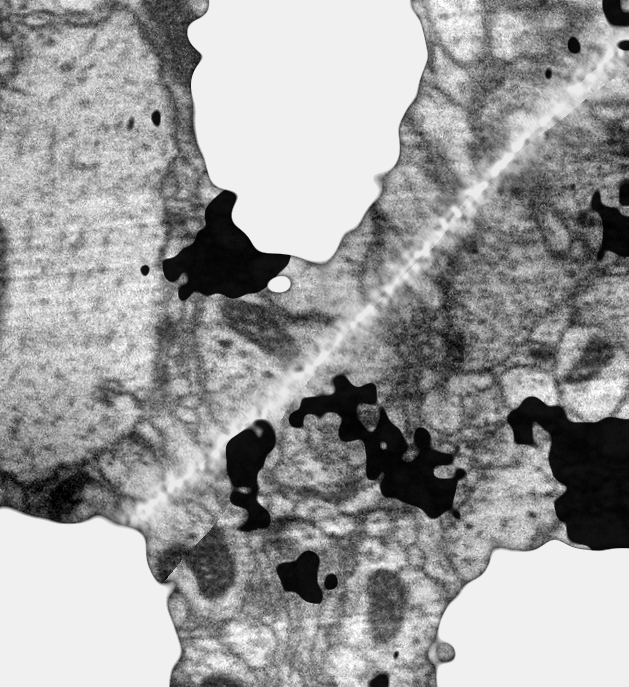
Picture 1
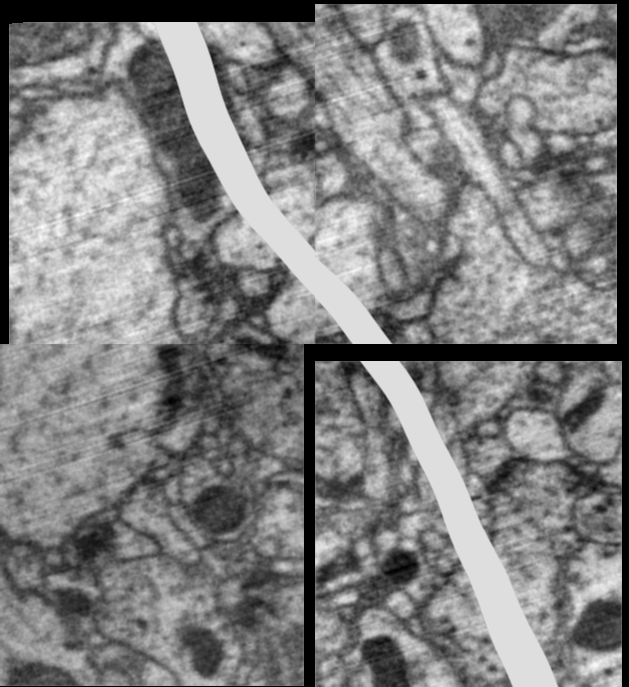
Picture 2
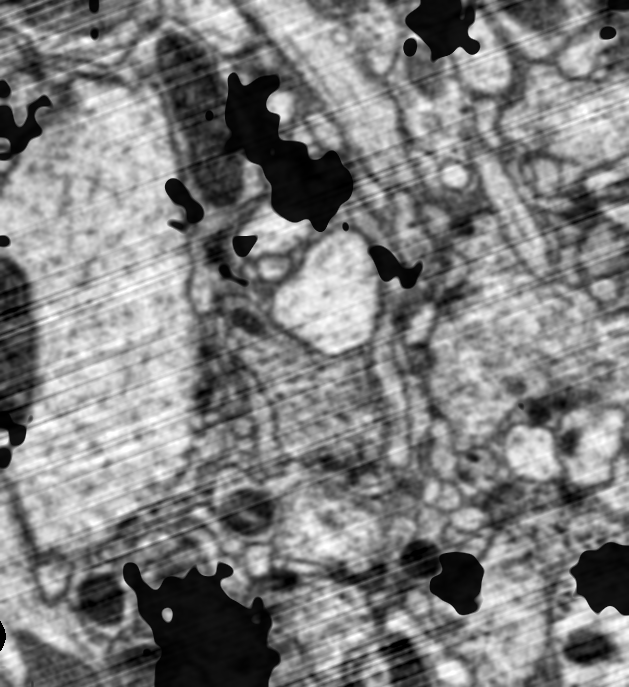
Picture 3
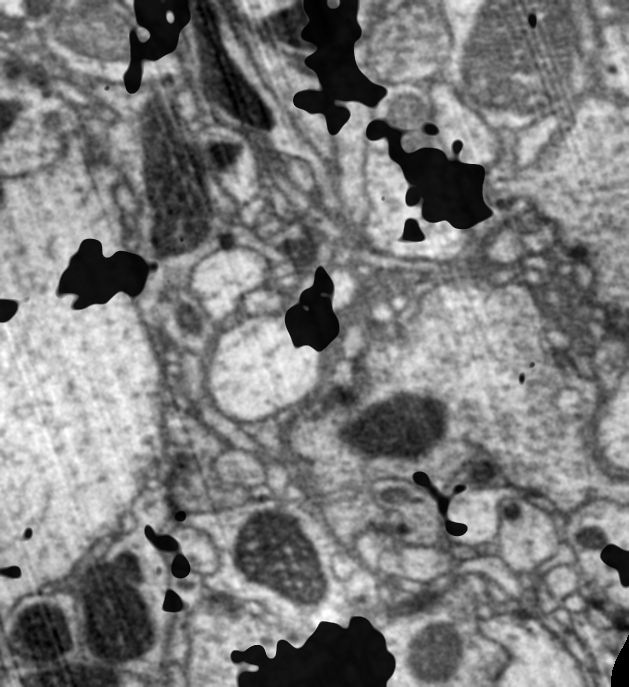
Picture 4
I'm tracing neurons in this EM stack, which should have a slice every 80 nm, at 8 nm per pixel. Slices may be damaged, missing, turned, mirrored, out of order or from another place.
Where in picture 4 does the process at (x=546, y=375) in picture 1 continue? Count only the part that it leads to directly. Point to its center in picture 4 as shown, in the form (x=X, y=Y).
(x=472, y=516)

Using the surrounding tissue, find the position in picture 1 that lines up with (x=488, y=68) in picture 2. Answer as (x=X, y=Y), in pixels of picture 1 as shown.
(x=492, y=80)

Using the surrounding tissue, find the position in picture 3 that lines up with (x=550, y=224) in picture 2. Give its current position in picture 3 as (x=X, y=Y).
(x=564, y=249)

